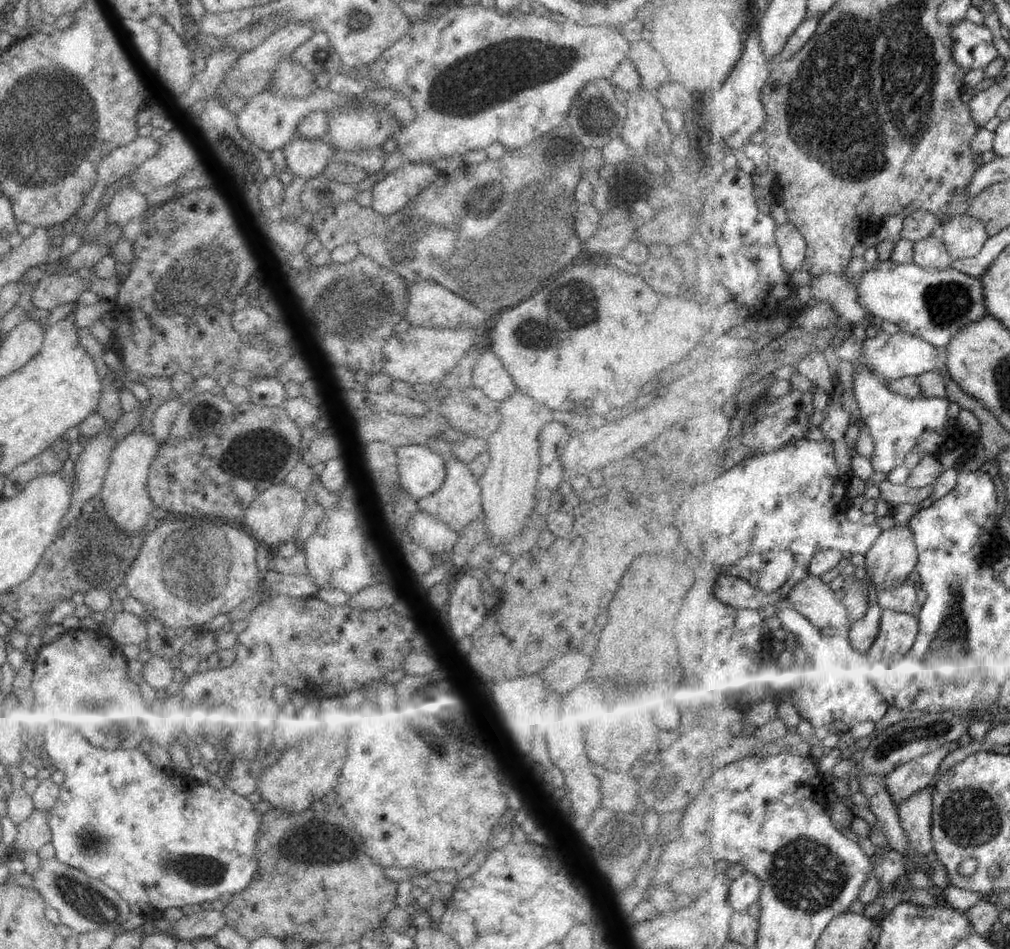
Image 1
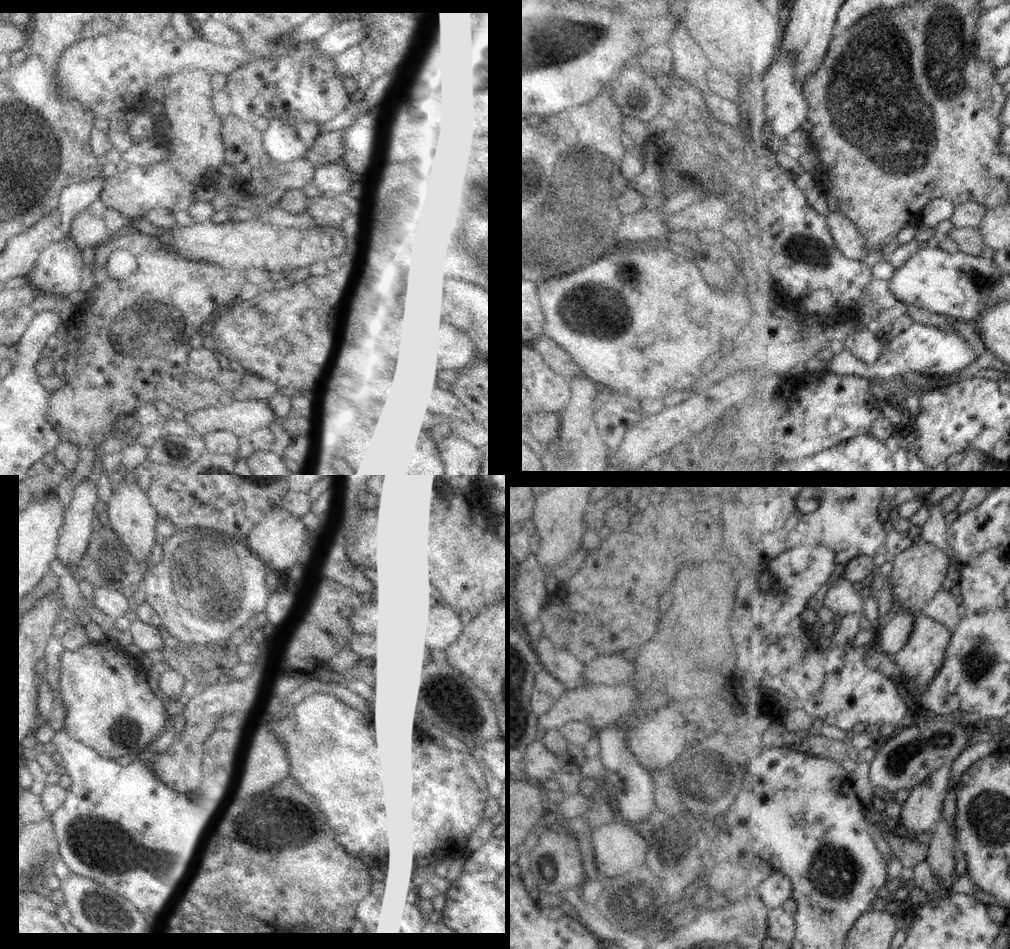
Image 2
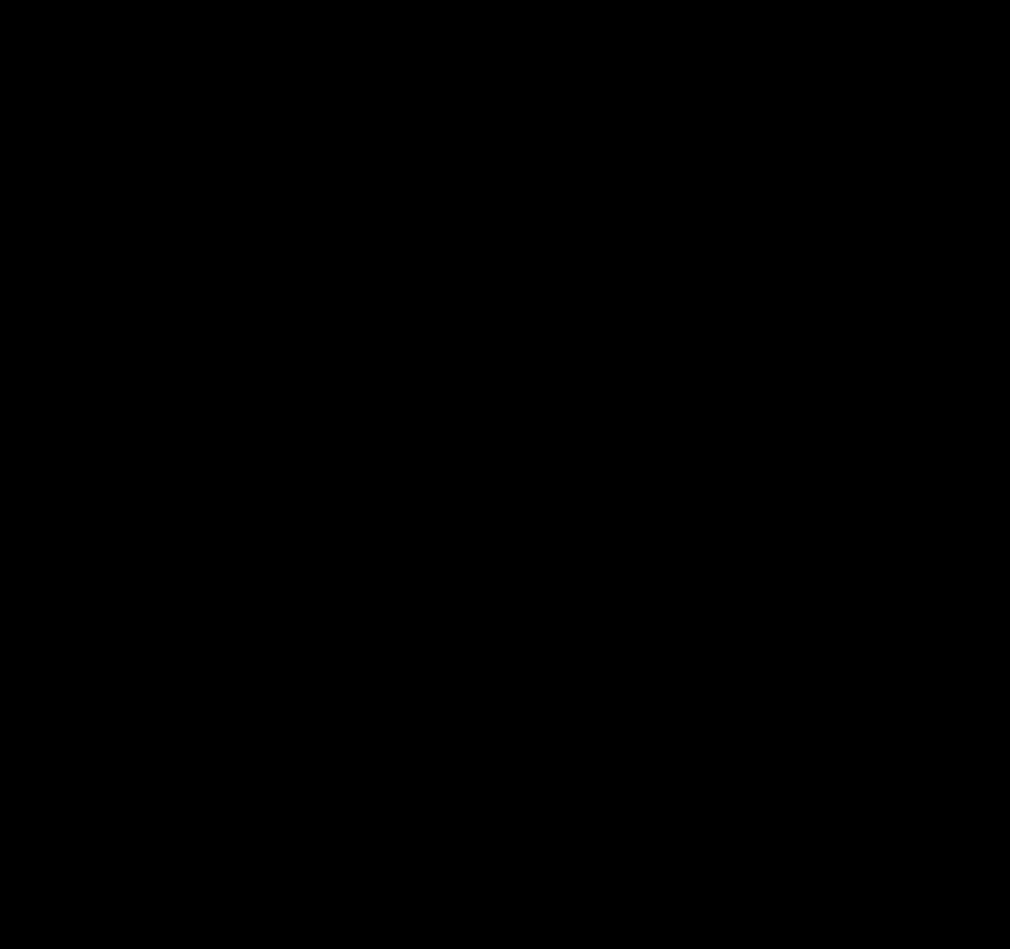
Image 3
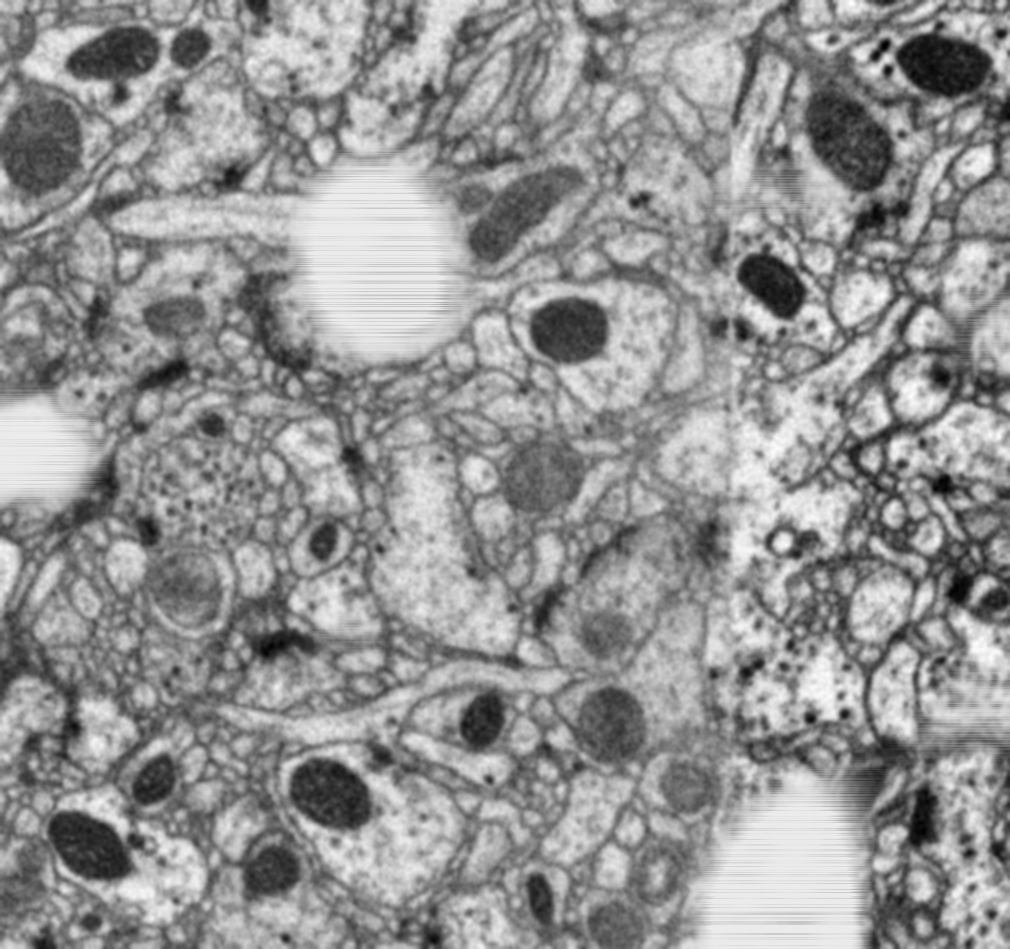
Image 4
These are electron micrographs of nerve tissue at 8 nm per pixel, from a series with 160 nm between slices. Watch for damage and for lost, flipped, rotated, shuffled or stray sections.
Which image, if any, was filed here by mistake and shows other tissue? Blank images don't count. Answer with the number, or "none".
none

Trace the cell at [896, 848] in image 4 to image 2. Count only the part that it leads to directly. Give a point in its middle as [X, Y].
[922, 810]

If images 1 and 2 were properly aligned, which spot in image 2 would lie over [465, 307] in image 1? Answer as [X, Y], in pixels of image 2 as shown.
[482, 294]

